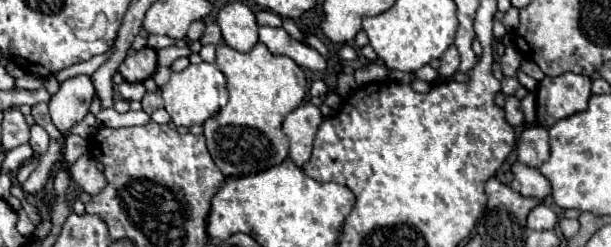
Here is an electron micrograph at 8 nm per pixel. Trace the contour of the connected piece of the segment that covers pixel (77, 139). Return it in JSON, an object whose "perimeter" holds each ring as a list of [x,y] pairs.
{"perimeter":[[[71,134],[65,137],[66,149],[64,159],[72,165],[83,153],[89,151],[89,144],[78,135]]]}

